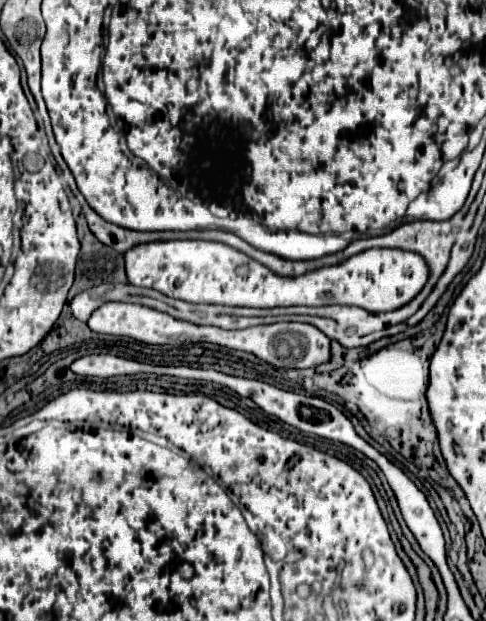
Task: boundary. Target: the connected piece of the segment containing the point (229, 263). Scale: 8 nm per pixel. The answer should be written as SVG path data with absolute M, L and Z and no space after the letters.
M168 240L136 244L124 252L126 276L134 286L154 288L170 298L192 304L226 306L326 306L346 304L370 312L390 312L408 304L426 284L428 266L418 254L388 248L370 248L346 258L340 264L310 270L300 276L278 276L244 252L208 240Z

